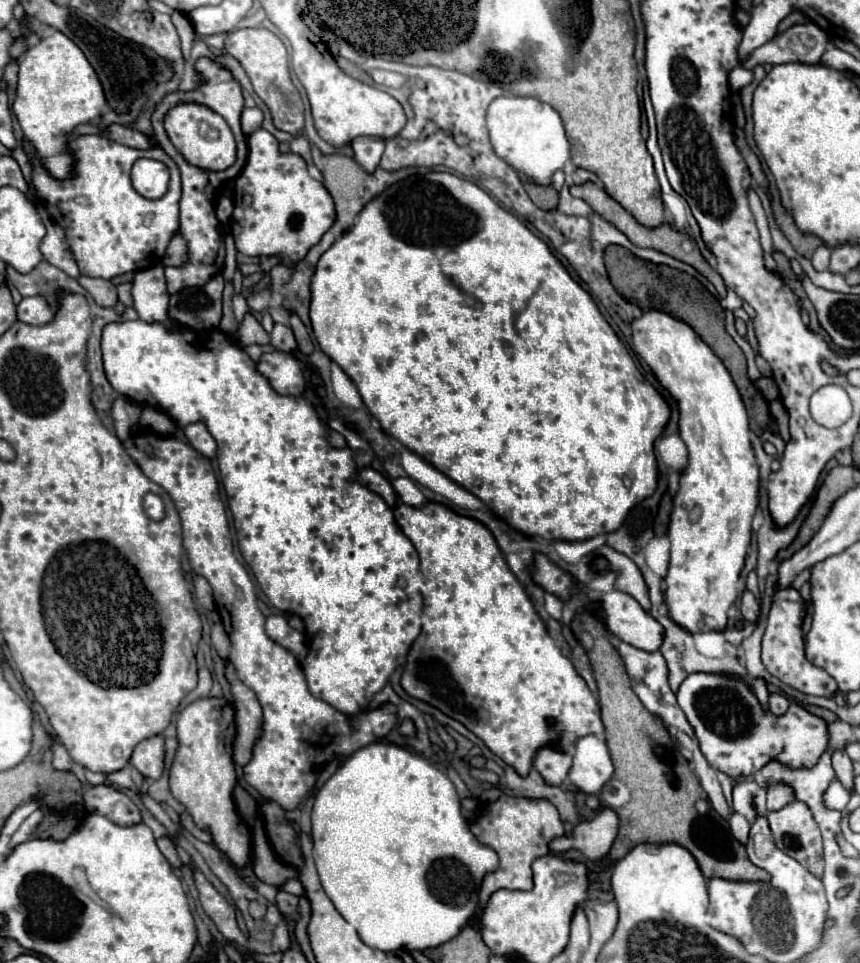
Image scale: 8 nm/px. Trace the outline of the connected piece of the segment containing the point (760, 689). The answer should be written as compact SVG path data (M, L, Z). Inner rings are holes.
M757 678L757 680L753 682L753 692L755 692L757 700L761 702L763 710L769 710L769 704L767 704L767 700L769 700L769 692L767 692L767 688L765 688L765 680L763 680L763 678Z

